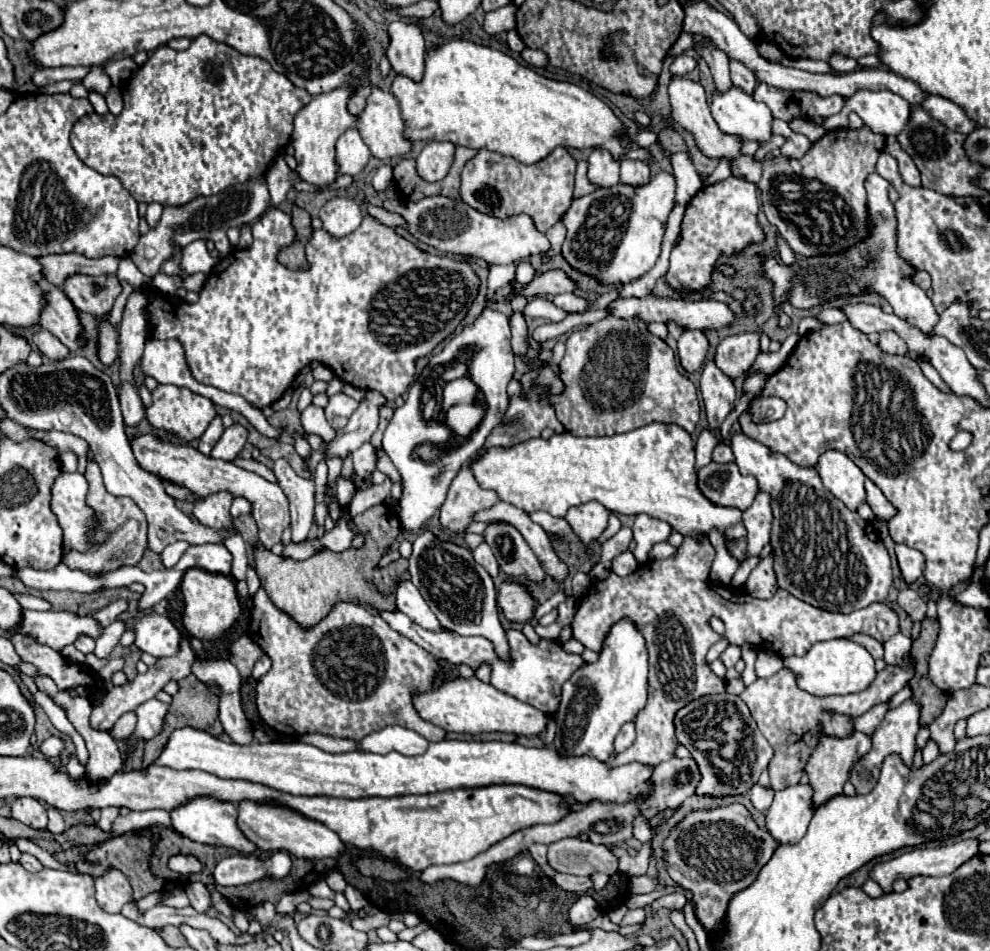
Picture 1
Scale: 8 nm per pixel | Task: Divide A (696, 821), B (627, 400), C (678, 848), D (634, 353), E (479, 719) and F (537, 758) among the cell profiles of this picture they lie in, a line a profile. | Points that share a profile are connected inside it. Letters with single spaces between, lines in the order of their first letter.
A C
B D
E
F

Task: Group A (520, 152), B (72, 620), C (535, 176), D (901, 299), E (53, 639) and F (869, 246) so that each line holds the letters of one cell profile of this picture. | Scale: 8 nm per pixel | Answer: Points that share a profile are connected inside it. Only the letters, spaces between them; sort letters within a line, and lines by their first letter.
A
B E
C
D F

